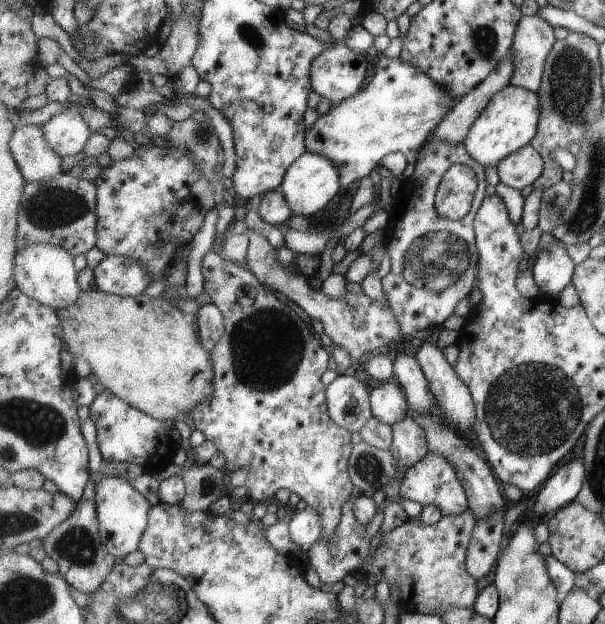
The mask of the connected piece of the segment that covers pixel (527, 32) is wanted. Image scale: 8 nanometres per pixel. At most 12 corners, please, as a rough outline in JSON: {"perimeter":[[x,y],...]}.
{"perimeter":[[524,16],[512,52],[512,84],[539,92],[555,27]]}

